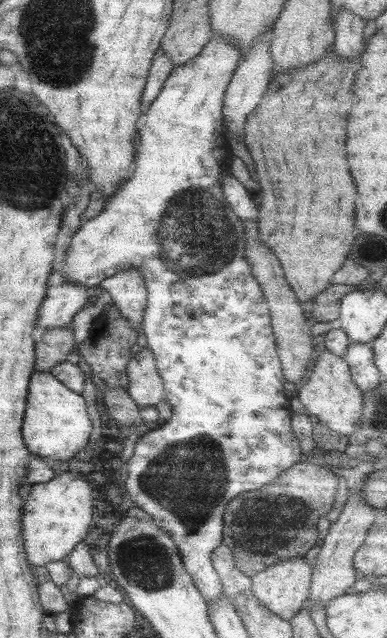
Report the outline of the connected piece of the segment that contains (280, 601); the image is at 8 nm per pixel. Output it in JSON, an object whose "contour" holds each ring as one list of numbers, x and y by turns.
{"contour":[[306,558,284,560,284,562,278,562,278,564,274,564,274,566,252,576,252,596,260,604,264,604,272,614,290,622,302,610,302,606,308,604,310,580,312,580,312,570,308,568]]}

